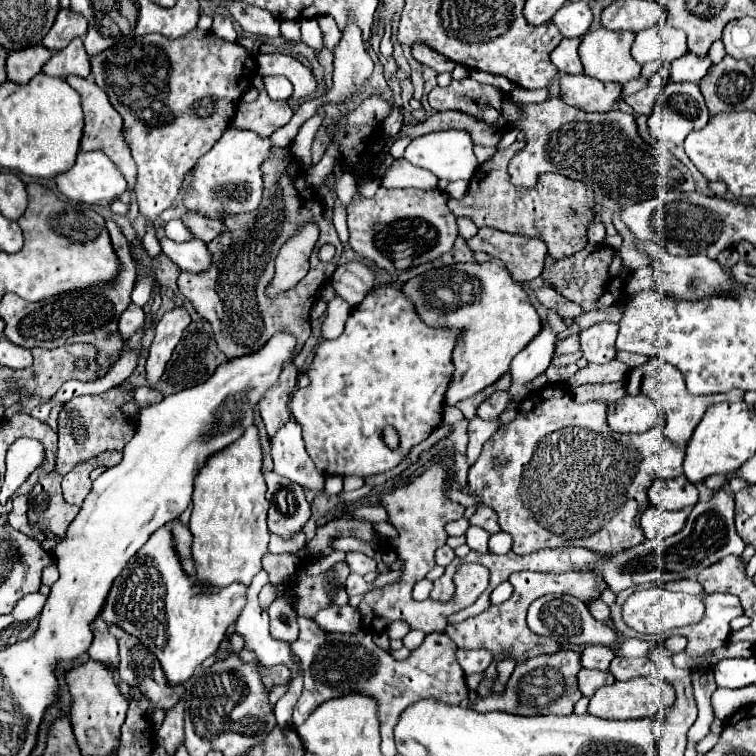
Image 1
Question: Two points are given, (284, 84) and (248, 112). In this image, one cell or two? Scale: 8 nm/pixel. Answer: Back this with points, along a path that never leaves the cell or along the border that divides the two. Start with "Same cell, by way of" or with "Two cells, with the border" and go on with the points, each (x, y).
Two cells, with the border (262, 77), (264, 87), (266, 88), (268, 97), (270, 97), (270, 99), (273, 99), (274, 101), (288, 102)

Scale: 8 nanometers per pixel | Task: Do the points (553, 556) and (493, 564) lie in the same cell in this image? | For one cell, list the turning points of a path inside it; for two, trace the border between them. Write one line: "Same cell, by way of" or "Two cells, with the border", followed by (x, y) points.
Same cell, by way of (523, 562)

